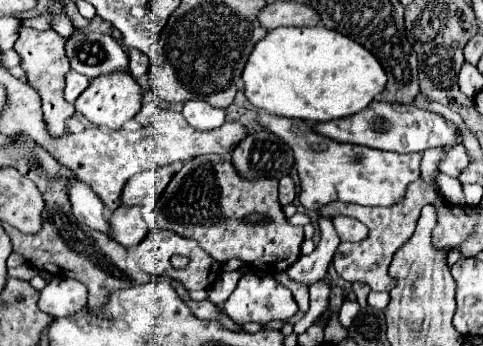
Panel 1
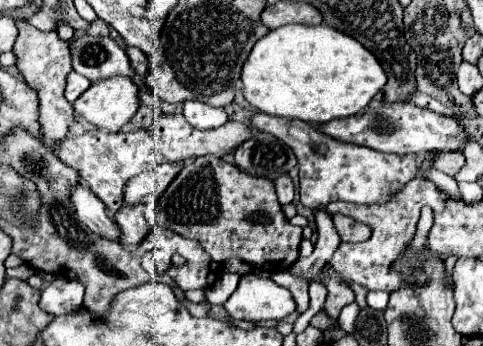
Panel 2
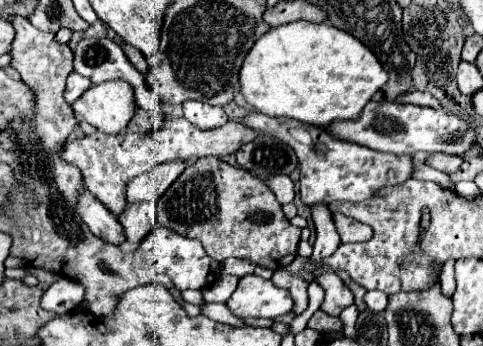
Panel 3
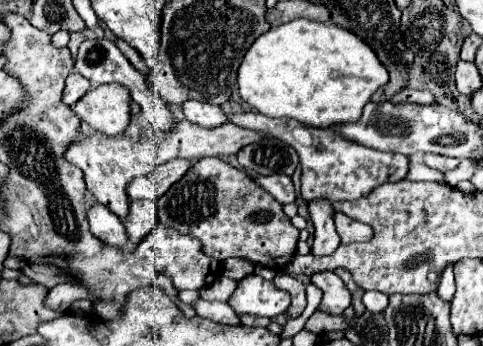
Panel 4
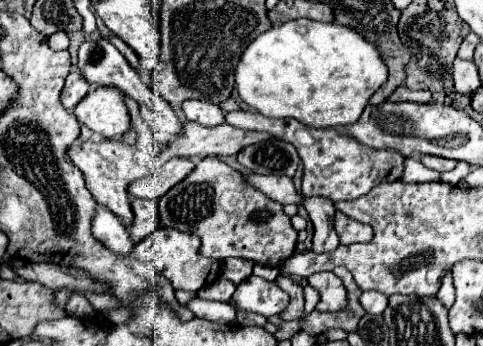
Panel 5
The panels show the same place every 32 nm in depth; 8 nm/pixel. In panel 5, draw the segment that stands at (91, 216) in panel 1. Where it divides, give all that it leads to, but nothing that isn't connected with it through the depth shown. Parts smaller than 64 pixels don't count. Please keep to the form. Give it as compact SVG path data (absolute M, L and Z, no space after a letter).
M96 206L92 214L92 234L96 240L100 240L106 248L110 248L116 254L132 252L132 242L128 238L124 224L104 206Z

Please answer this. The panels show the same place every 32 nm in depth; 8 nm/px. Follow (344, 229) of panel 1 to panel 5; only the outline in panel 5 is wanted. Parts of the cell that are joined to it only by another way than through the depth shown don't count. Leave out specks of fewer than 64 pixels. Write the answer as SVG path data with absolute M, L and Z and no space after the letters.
M336 212L334 228L338 228L340 244L352 244L352 242L368 242L372 240L372 228L368 224L360 224L342 212Z

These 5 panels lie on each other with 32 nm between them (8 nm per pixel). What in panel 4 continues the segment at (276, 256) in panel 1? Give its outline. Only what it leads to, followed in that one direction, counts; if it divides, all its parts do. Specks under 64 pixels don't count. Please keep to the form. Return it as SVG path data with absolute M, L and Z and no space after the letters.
M200 158L172 184L158 200L158 222L198 238L210 258L222 262L236 256L272 270L284 268L294 258L300 236L300 230L292 226L282 206L252 176L220 158Z

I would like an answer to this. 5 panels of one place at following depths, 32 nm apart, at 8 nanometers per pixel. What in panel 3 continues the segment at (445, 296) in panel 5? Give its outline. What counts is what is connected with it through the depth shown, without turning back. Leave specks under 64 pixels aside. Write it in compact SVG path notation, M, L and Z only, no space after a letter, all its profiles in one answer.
M449 259L445 262L444 268L442 268L442 276L440 276L440 282L442 282L442 292L444 294L452 294L454 292L454 259Z

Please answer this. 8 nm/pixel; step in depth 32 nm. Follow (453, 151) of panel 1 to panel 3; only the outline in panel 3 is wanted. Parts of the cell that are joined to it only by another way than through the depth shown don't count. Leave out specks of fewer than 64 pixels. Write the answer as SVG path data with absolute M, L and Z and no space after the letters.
M428 154L426 158L426 164L436 168L436 170L442 170L446 174L454 174L460 166L462 166L462 156L452 156L452 154Z

